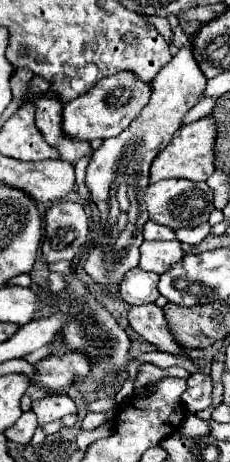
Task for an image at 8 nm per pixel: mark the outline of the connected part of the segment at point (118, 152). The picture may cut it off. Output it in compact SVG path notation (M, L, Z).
M191 44L179 48L171 62L153 78L151 98L141 114L119 136L103 140L103 146L93 152L87 166L87 186L91 190L91 202L95 202L101 214L101 234L93 240L95 248L89 252L85 270L111 296L117 292L123 276L139 262L139 246L147 222L143 190L149 186L149 166L183 126L185 114L205 96L207 78L193 58Z

